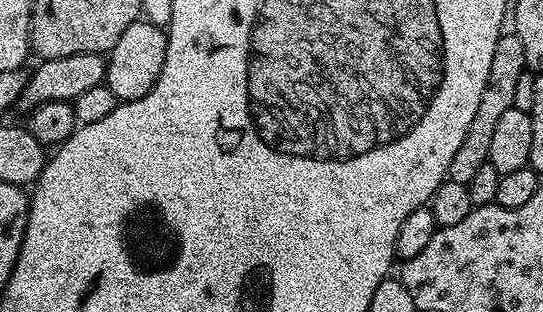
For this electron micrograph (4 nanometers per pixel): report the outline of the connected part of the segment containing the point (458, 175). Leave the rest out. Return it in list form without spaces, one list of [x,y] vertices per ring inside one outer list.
[[[513,32],[503,33],[496,44],[496,53],[492,56],[492,68],[488,68],[488,84],[484,84],[484,96],[480,96],[476,116],[472,116],[472,124],[468,124],[468,132],[464,132],[464,140],[460,143],[460,148],[456,148],[456,156],[452,156],[449,181],[466,183],[472,180],[480,164],[490,161],[492,135],[496,123],[500,121],[500,116],[504,116],[504,112],[514,109],[516,83],[520,80],[520,72],[524,72],[527,68],[524,44],[520,44],[518,35]]]

